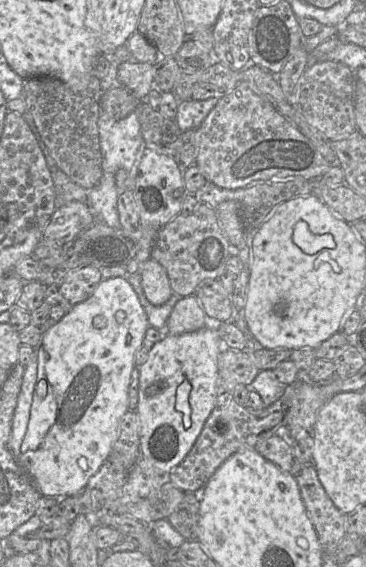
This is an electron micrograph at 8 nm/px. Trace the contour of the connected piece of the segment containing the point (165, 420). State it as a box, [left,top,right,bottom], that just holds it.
[136,325,223,475]

